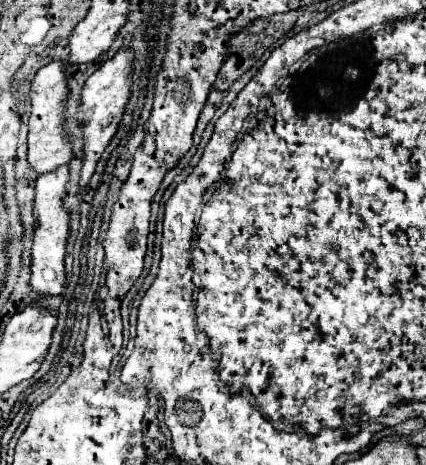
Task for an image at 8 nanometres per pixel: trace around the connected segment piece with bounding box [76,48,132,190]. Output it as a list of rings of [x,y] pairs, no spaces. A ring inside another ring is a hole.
[[[120,50],[114,58],[106,60],[84,84],[80,92],[80,106],[76,112],[76,118],[82,122],[82,142],[84,142],[84,156],[82,156],[82,172],[80,172],[80,190],[86,188],[90,182],[90,176],[94,174],[96,162],[104,148],[108,146],[110,138],[116,134],[118,122],[122,118],[124,106],[130,96],[130,64],[132,64],[132,52]]]

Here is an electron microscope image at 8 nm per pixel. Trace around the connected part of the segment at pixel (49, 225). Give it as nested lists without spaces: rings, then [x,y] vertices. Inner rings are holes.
[[[68,164],[60,166],[52,174],[44,174],[36,180],[36,198],[34,198],[34,238],[32,238],[32,256],[30,256],[30,288],[38,296],[56,296],[64,286],[64,252],[68,238],[68,212],[62,208],[62,196],[68,182]]]

